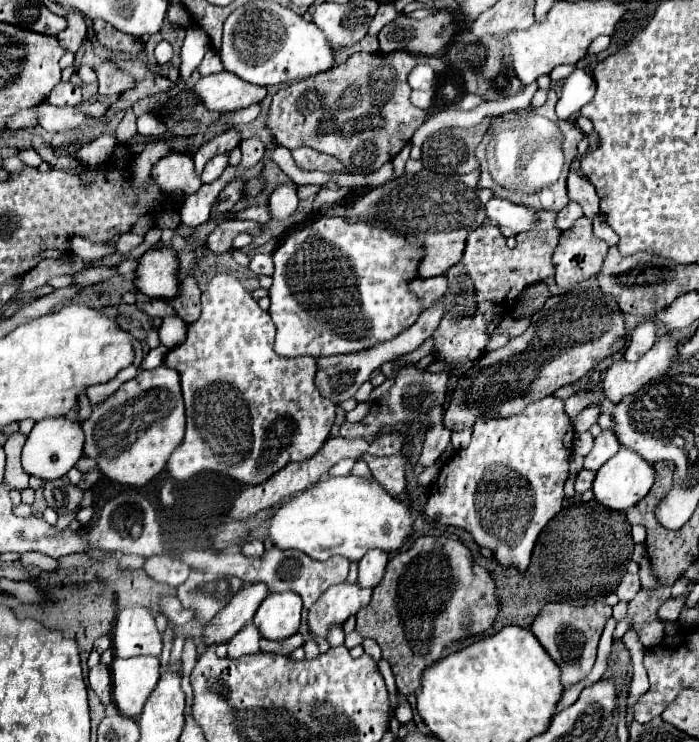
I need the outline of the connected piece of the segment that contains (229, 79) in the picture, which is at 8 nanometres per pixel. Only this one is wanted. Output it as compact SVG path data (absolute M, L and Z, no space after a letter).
M221 71L201 77L195 85L195 93L209 111L229 113L263 101L267 91L265 87L247 83L229 71Z

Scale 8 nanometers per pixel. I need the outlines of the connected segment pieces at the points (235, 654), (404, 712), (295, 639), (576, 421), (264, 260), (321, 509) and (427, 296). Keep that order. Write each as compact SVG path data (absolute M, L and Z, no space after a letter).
M253 623L245 625L229 643L229 653L227 657L229 659L239 659L243 655L253 655L259 651L259 639L261 639L261 633L257 631L257 627Z
M399 695L399 699L401 699L403 705L399 705L399 707L395 709L395 717L397 717L397 721L399 721L401 725L405 725L405 723L409 723L409 721L413 719L413 713L411 713L411 707L409 707L405 695Z
M295 633L289 639L283 641L269 641L269 639L261 639L261 651L263 653L281 653L281 655L289 655L293 649L303 645L303 637L299 633Z
M597 405L583 409L579 415L575 415L575 417L573 417L573 427L575 427L575 431L577 431L577 433L587 431L591 425L595 425L595 423L597 423L599 415L601 415L601 409L597 409Z
M257 253L251 263L249 263L249 269L257 275L273 275L273 261L269 255L261 255Z
M329 477L311 489L285 501L271 519L269 539L279 549L299 549L313 559L325 561L341 555L359 561L369 549L399 551L413 531L411 509L391 497L373 477Z
M445 275L411 281L411 291L415 291L423 299L423 307L429 307L435 299L445 295L447 289L449 289L449 283L447 283Z

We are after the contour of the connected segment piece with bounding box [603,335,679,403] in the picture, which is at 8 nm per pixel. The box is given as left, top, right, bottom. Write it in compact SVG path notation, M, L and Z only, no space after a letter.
M667 335L655 341L655 345L639 361L635 363L629 363L625 359L615 361L605 373L603 393L613 403L617 403L621 401L621 397L635 393L651 379L661 377L675 361L677 345L679 345L679 339L673 335Z

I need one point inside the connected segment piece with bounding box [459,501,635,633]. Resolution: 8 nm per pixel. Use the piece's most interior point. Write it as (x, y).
(580, 557)

